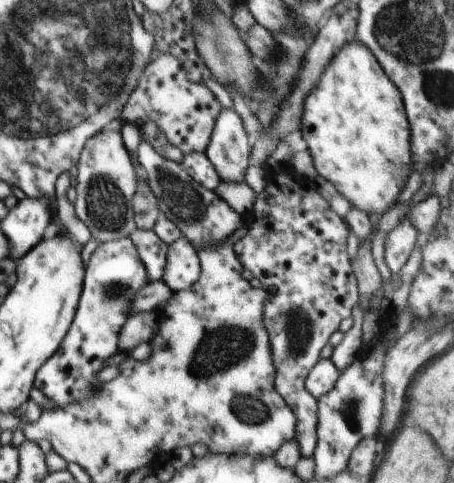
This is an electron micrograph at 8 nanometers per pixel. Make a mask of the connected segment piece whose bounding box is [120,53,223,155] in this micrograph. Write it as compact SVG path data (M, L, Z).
M162 53L142 71L138 86L128 97L120 119L122 125L132 123L139 127L146 122L154 122L166 140L184 155L205 154L216 118L222 109L214 93L203 82L192 82L186 76L186 70L178 58Z

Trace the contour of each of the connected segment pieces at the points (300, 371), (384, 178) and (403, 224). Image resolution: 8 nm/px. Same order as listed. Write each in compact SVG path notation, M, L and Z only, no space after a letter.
M291 164L282 169L267 168L267 184L257 194L252 204L252 226L246 236L234 243L234 252L243 268L250 270L268 292L264 302L263 322L269 334L275 375L275 389L296 417L295 438L304 458L313 456L318 442L318 402L305 387L310 370L318 364L322 348L338 330L340 322L352 314L359 300L357 278L354 276L350 258L346 251L349 226L330 208L320 193L310 186L318 186L315 179L298 174Z
M360 40L340 48L330 66L324 68L320 82L304 100L301 132L307 150L320 176L334 184L337 192L369 217L380 218L398 203L398 194L412 172L410 122L398 87L386 76L378 59Z
M402 216L398 226L388 232L384 242L384 258L388 268L394 273L399 271L417 248L417 230L408 222L408 216Z

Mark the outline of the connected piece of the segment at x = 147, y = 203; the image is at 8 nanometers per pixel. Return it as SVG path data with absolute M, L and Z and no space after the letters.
M142 179L137 183L137 193L132 199L135 225L140 230L153 230L160 214L155 194L150 190L148 182Z

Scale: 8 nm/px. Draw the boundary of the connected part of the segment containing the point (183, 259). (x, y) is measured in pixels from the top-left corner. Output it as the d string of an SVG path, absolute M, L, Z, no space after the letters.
M184 235L168 245L162 280L172 292L188 290L198 280L200 273L197 249Z

